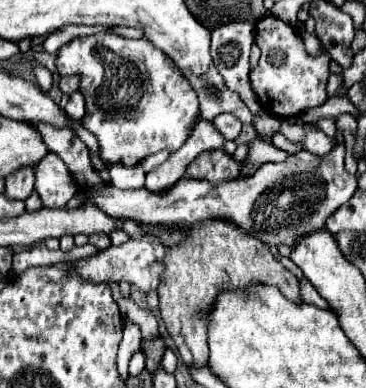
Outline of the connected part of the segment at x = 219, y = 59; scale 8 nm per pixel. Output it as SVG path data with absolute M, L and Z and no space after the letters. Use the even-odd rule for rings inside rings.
M229 22L223 24L221 28L215 28L211 32L211 56L213 56L213 64L217 66L219 74L225 80L225 86L233 92L239 94L239 98L247 104L247 108L255 114L257 112L257 96L251 90L249 84L249 48L255 40L255 26L249 22Z

